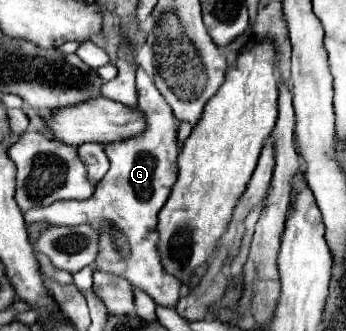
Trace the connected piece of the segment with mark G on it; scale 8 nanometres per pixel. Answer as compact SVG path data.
M138 66L136 70L136 88L138 88L138 108L146 118L146 128L140 134L130 136L122 142L106 144L110 170L96 184L94 194L86 200L56 200L56 204L50 204L44 208L32 208L24 212L24 222L28 224L28 222L44 220L54 226L90 224L96 230L100 230L102 220L110 220L128 236L132 254L130 254L130 260L120 258L116 248L112 248L110 240L104 234L100 234L102 252L98 254L94 262L96 268L100 268L102 272L124 276L132 286L142 288L146 294L150 294L156 304L176 308L178 298L180 298L178 288L182 282L176 276L164 272L162 258L156 248L158 246L158 232L156 232L158 218L156 216L160 208L164 206L164 202L168 200L170 188L176 182L176 174L178 174L178 168L176 168L176 158L180 154L180 144L176 136L178 126L176 126L172 108L168 108L168 102L154 86L152 76L148 76L142 66Z

